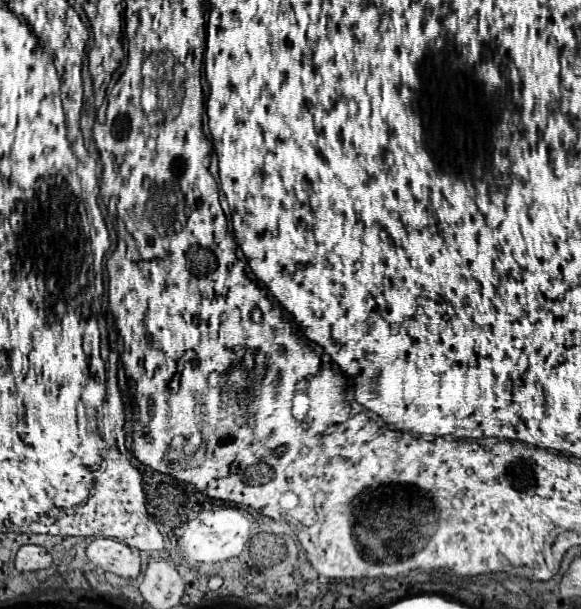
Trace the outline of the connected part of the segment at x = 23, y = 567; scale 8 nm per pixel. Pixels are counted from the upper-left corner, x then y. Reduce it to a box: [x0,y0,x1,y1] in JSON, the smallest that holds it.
[16,545,52,571]

